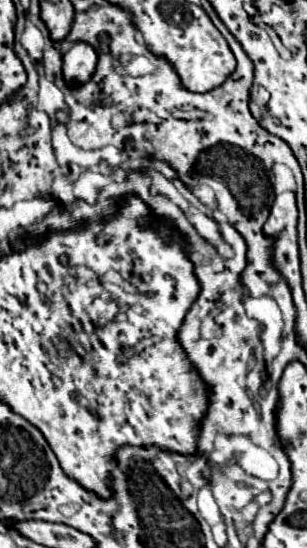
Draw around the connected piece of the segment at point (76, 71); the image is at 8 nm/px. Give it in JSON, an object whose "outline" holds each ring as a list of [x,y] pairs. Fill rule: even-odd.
{"outline":[[[74,43],[70,47],[70,51],[66,51],[66,55],[62,55],[64,59],[64,79],[68,81],[70,87],[82,85],[86,83],[96,67],[96,51],[94,47],[90,47],[88,43]]]}

